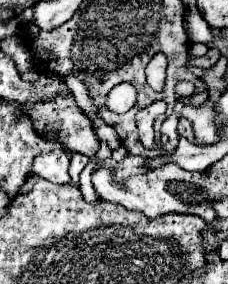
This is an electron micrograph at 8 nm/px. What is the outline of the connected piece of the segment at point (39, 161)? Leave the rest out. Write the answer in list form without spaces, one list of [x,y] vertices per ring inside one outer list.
[[[50,151],[50,153],[40,153],[36,157],[36,161],[32,163],[32,173],[52,183],[70,183],[68,167],[70,167],[70,157],[66,151]]]

